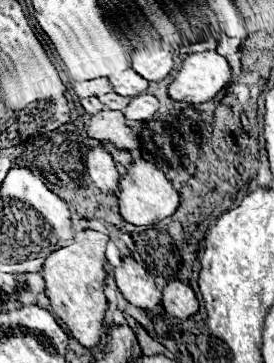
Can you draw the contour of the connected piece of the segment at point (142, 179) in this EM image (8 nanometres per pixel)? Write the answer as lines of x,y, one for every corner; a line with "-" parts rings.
138,161
138,163
132,163
132,167
124,177
120,177
118,203
120,203
120,215
124,217
124,221
132,225
152,225
160,219
170,217
178,209
180,197
172,187
172,183
166,179
166,175
154,163

